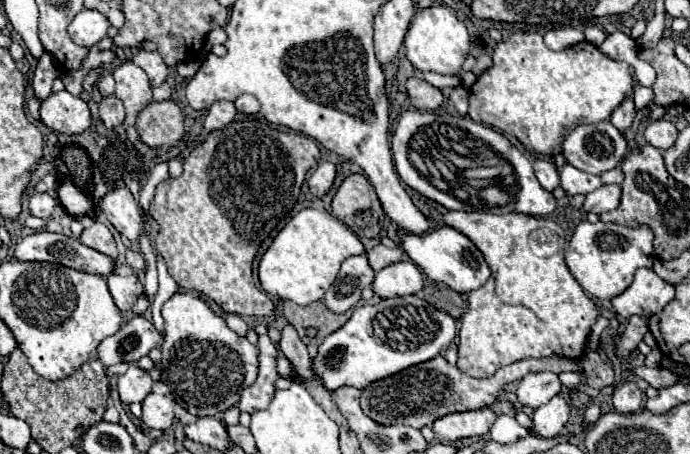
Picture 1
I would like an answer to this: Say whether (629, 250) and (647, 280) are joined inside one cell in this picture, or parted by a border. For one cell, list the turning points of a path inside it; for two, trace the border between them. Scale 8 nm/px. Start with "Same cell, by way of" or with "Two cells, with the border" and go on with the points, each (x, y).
Two cells, with the border (610, 300), (618, 296), (618, 294), (622, 294), (630, 286), (634, 281), (635, 273), (640, 268), (653, 267)

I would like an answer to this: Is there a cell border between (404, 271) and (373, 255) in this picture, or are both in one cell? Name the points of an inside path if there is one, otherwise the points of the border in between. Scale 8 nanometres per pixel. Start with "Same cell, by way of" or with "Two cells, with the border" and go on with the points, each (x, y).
Two cells, with the border (375, 272), (379, 272), (382, 268), (386, 268), (390, 264), (396, 264), (396, 262), (401, 262), (406, 258)

